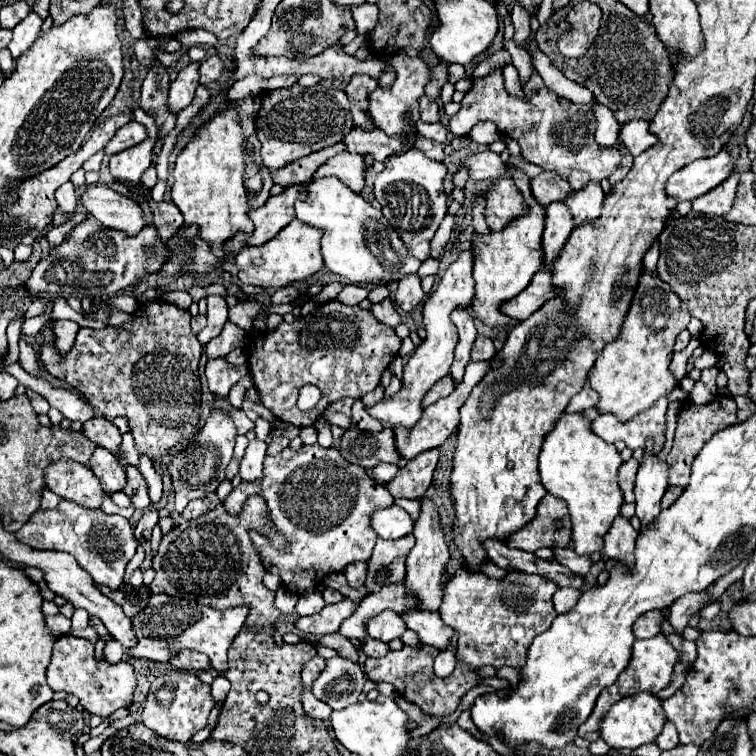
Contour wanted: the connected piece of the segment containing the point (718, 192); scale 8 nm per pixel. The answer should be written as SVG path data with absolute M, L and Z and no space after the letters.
M734 170L722 184L718 184L718 188L714 188L714 192L706 192L706 196L698 196L696 200L692 200L692 210L714 216L730 212L738 184L740 184L740 172Z

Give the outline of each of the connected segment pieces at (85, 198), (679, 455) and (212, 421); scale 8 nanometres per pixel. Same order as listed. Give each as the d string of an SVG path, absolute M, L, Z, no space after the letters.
M96 184L80 190L80 200L86 210L106 228L120 230L128 236L136 236L148 226L144 210L130 196L114 192L110 186Z
M716 396L710 404L704 404L704 406L698 406L694 402L686 402L680 410L680 416L678 416L678 428L676 428L676 434L674 434L674 446L666 458L666 464L668 464L668 484L674 484L674 486L682 486L686 488L688 486L688 478L690 478L690 464L694 460L694 456L702 450L702 446L714 436L714 432L726 428L726 426L732 426L738 422L738 406L734 402L734 398L728 398L728 396Z
M214 408L204 428L200 430L200 434L194 438L194 442L184 452L176 454L170 462L170 476L172 476L174 494L176 494L176 500L174 500L176 512L182 512L190 500L202 498L208 492L216 492L216 488L224 480L224 470L228 462L232 460L234 440L236 440L236 426L232 418L226 414L226 410Z

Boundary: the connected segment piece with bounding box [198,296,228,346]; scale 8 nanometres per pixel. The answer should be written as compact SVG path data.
M206 296L206 302L208 302L208 324L198 334L198 340L202 346L206 346L210 342L210 338L218 336L224 322L228 320L228 306L222 296Z

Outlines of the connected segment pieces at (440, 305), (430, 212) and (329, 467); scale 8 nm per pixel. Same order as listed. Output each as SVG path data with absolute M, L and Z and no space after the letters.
M468 248L450 264L450 268L446 270L438 288L426 300L426 304L424 304L424 326L426 326L428 336L414 350L414 354L408 358L408 362L404 364L402 390L394 396L380 400L376 406L368 408L370 416L378 418L382 424L386 424L390 428L394 428L394 426L412 428L424 412L424 408L422 408L424 394L432 388L432 384L436 384L440 378L444 378L450 372L450 366L452 366L452 360L454 360L454 346L456 346L456 326L450 320L450 312L458 306L460 308L470 306L470 296L474 296L472 266L474 266L474 248Z
M410 148L398 156L390 154L384 162L384 170L374 180L374 196L382 204L382 214L394 226L408 252L418 260L430 256L430 240L448 210L448 196L442 188L446 172L442 162L426 158L418 148Z
M320 444L300 446L298 450L286 448L276 456L268 456L264 478L254 484L242 482L234 488L224 500L226 512L240 514L244 500L252 494L270 500L272 522L286 532L290 550L276 552L254 530L250 532L252 544L264 568L296 594L304 594L308 588L322 584L330 574L342 572L350 562L368 562L378 538L370 528L370 512L395 502L388 488L374 482L362 466L348 464L334 446L322 448Z

